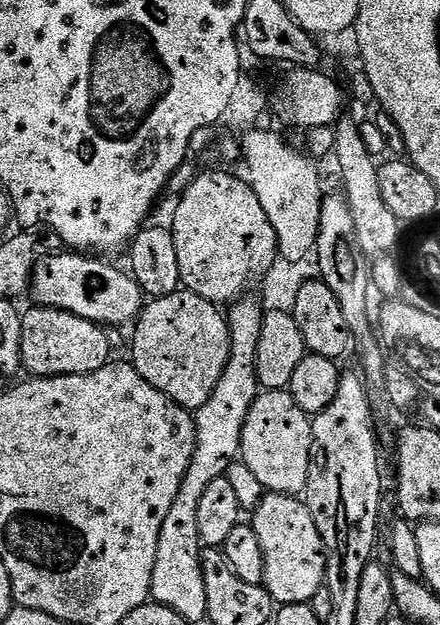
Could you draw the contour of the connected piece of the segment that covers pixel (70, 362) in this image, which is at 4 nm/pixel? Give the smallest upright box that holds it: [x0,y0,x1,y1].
[21,306,112,376]

